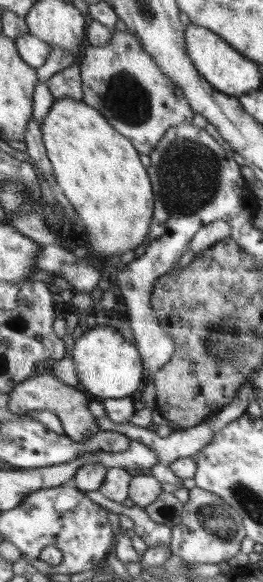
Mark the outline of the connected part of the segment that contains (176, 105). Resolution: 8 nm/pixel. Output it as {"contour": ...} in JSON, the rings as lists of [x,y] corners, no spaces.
{"contour":[[[113,30],[111,41],[106,46],[89,46],[75,62],[80,67],[83,101],[95,108],[114,130],[126,136],[139,154],[149,155],[168,129],[183,122],[192,122],[195,112],[182,94],[182,89],[158,68],[145,50],[142,50],[139,40],[127,31]]]}

